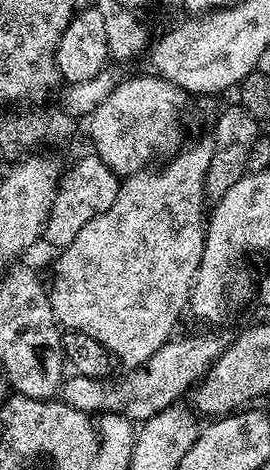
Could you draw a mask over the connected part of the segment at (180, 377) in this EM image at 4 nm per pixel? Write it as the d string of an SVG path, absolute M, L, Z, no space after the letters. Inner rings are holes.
M219 330L217 332L203 332L193 334L185 338L172 338L158 348L145 362L137 367L132 367L125 372L125 376L119 380L108 379L105 381L100 378L79 377L70 375L62 381L62 388L59 392L60 399L66 404L88 414L121 414L132 422L142 422L151 416L158 414L161 410L176 403L184 391L185 393L195 383L200 381L206 371L212 369L216 360L229 347L230 340L235 336L234 331Z

